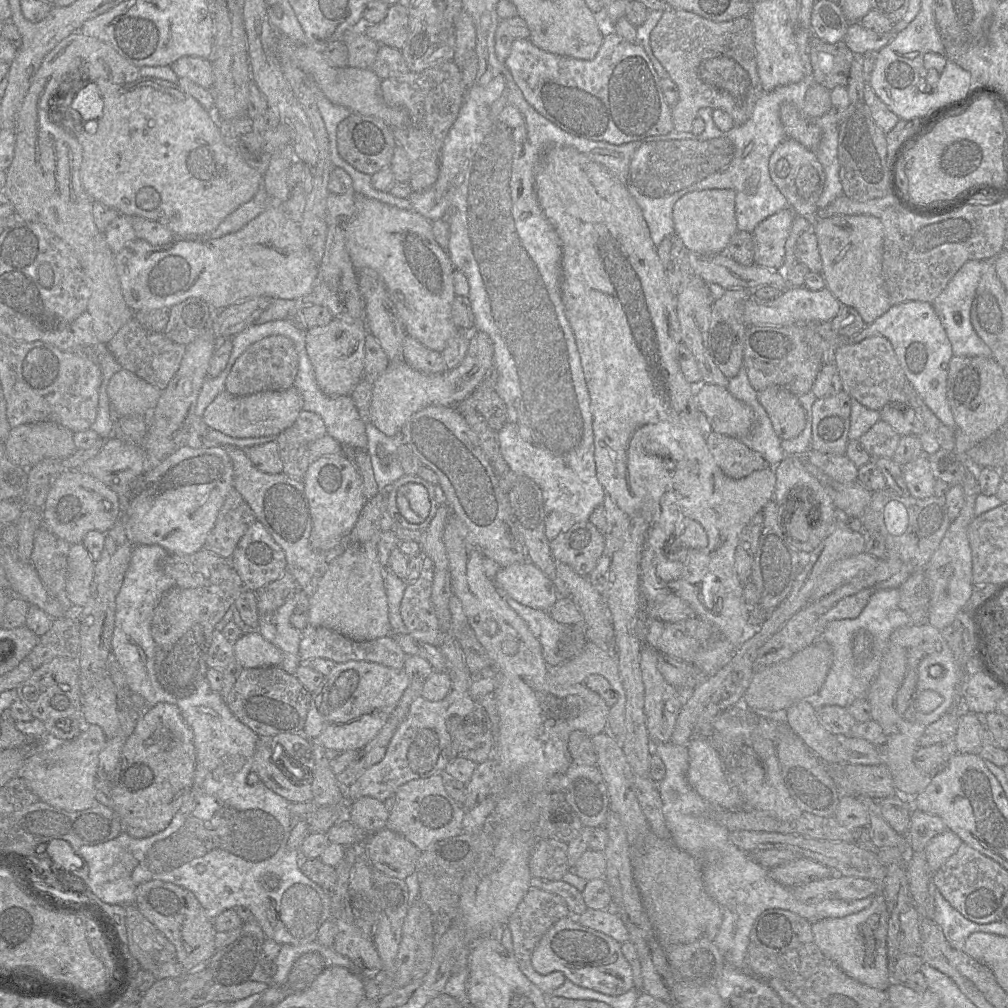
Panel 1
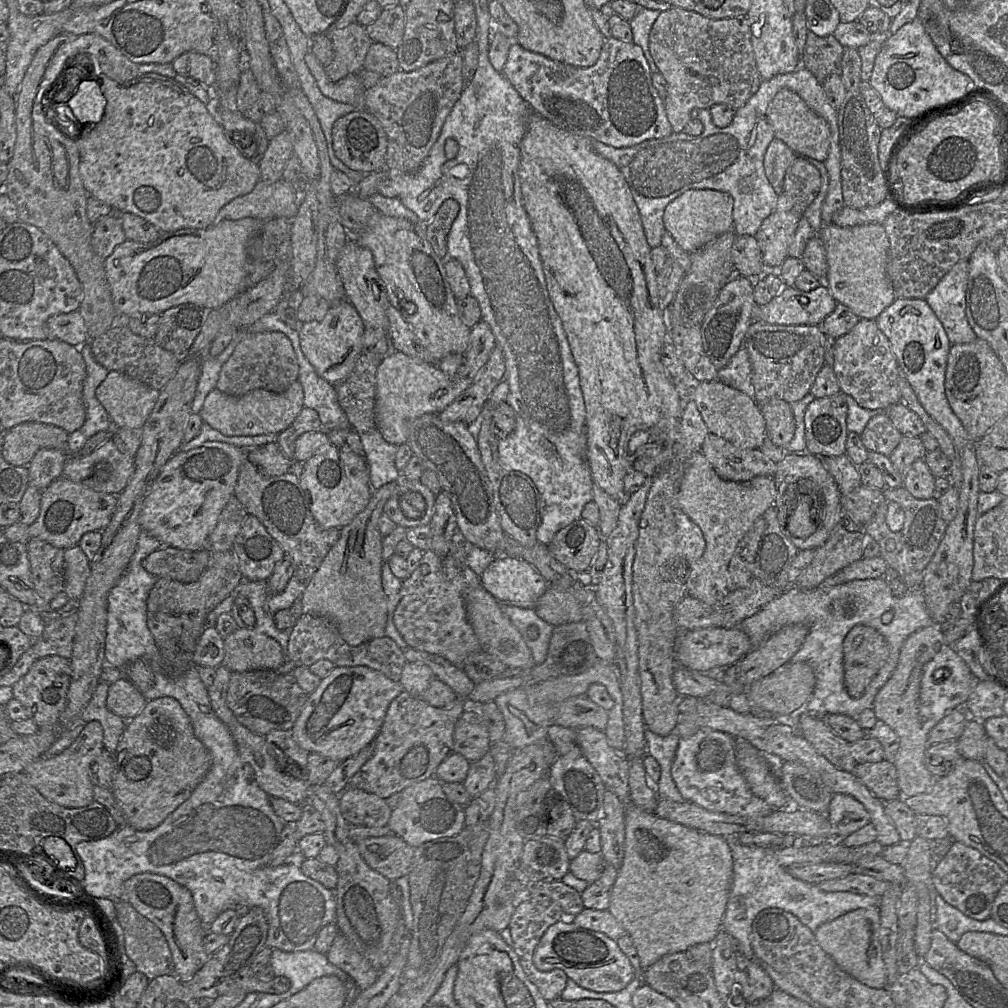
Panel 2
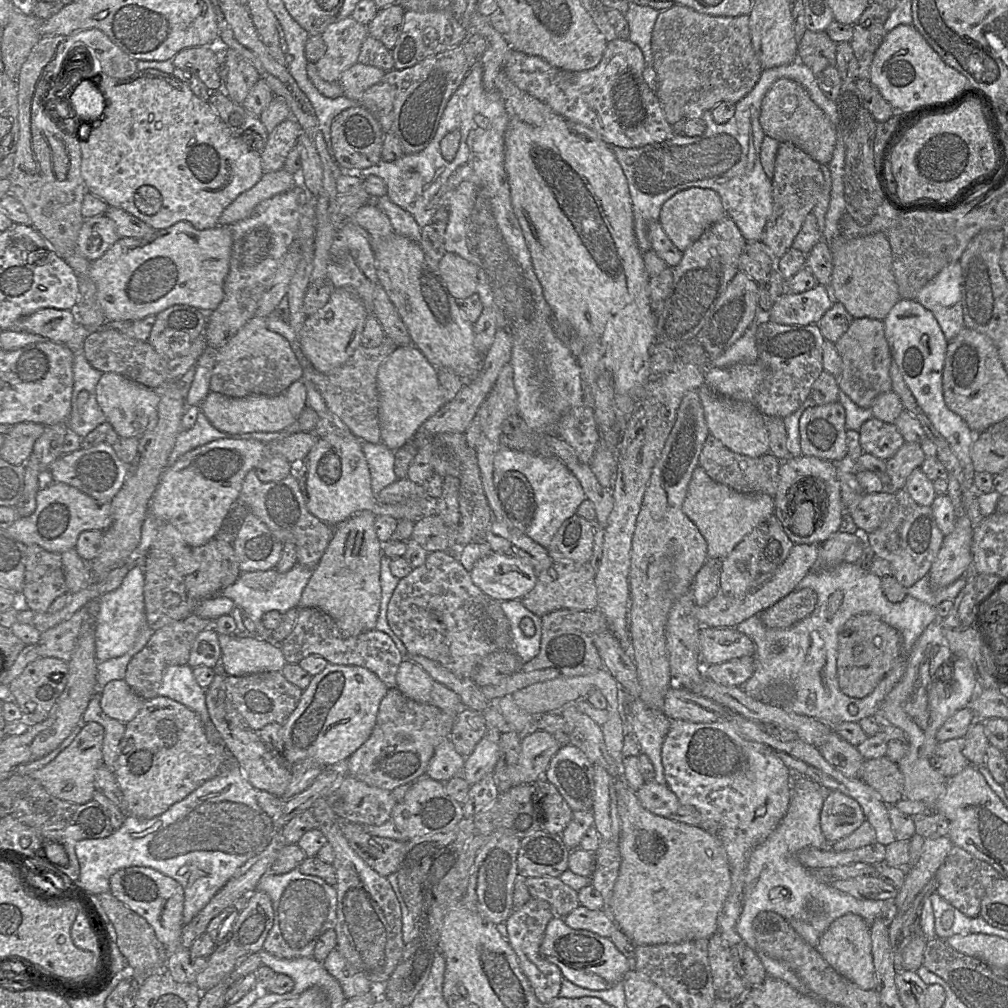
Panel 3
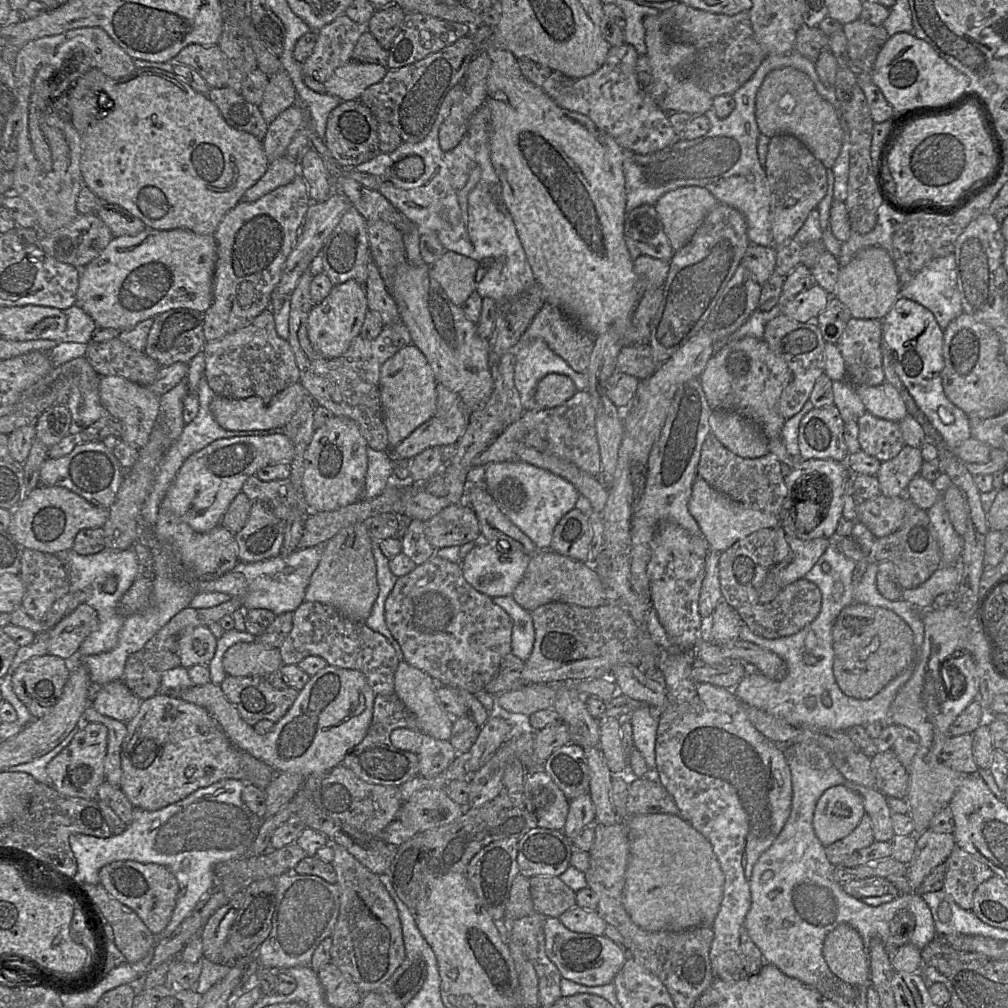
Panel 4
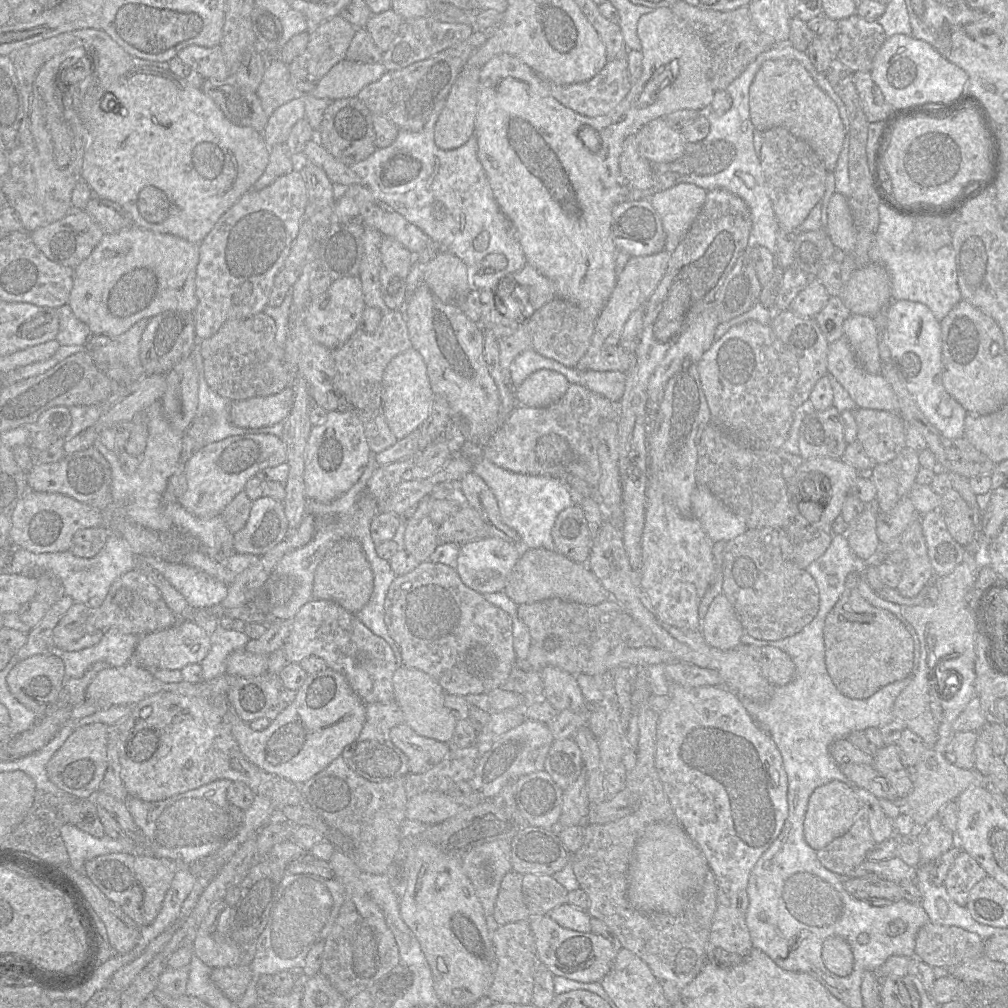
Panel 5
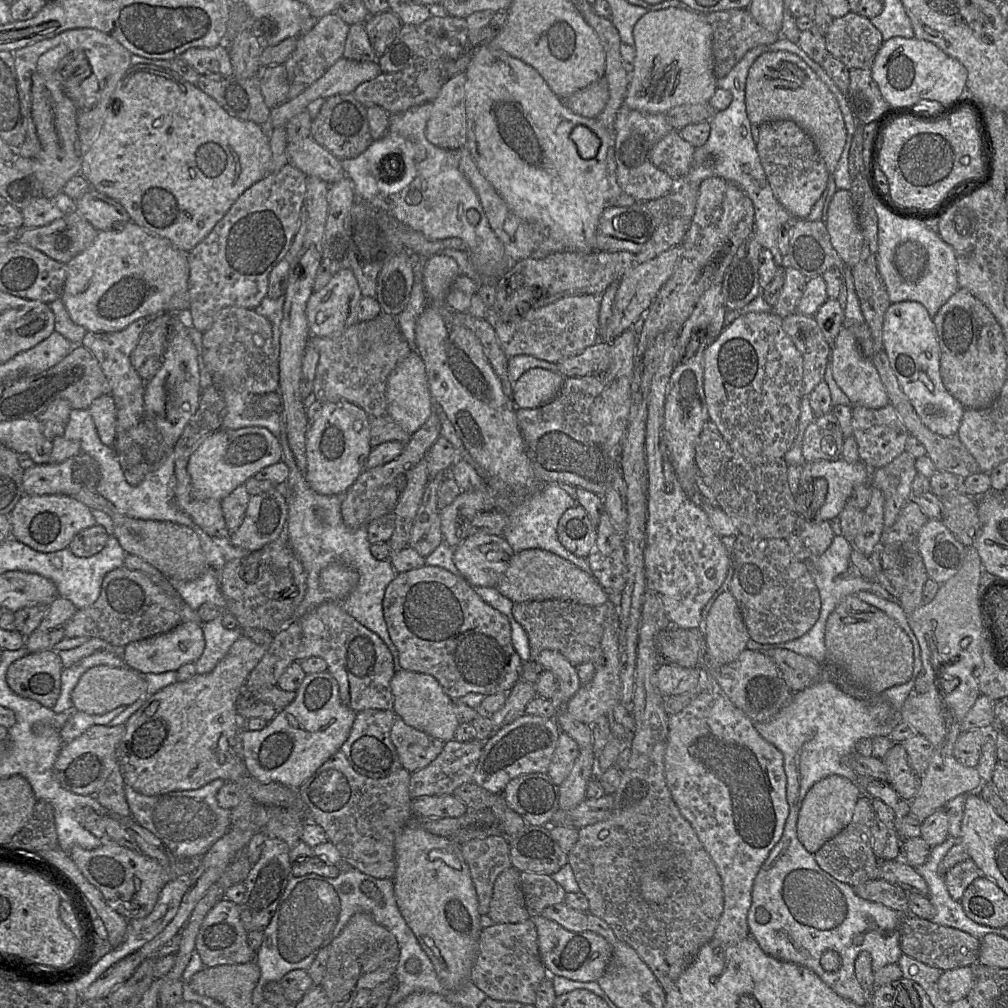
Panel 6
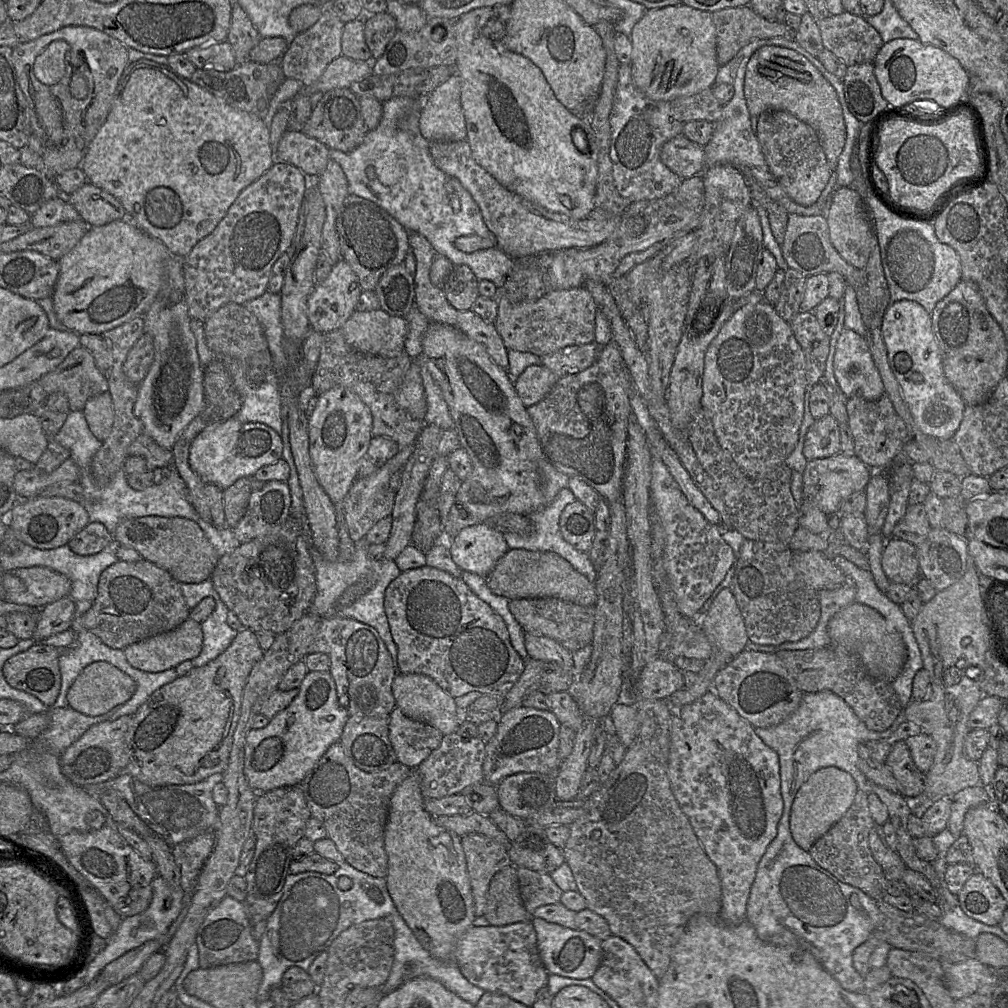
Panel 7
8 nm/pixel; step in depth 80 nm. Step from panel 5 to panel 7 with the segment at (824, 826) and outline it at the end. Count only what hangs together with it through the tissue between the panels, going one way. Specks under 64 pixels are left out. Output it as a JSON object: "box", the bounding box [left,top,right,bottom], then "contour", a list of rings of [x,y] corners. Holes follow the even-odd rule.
{"box":[790,767,857,852],"contour":[[[837,767],[821,768],[810,775],[799,789],[791,808],[790,830],[795,843],[809,852],[815,842],[843,817],[857,792],[853,777]]]}

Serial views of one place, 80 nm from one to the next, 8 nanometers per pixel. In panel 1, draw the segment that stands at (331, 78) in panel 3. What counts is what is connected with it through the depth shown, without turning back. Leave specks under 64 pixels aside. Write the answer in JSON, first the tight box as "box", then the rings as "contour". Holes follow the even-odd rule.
{"box":[342,31,380,69],"contour":[[[347,31],[342,41],[347,46],[347,66],[366,69],[375,61],[380,44],[366,36],[363,31]]]}

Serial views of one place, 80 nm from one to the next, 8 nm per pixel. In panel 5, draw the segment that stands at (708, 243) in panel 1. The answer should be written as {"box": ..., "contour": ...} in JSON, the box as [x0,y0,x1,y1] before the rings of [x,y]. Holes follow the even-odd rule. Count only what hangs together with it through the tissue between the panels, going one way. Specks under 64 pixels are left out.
{"box":[648,183,707,246],"contour":[[[679,183],[656,191],[648,198],[662,220],[669,246],[676,246],[686,235],[705,203],[707,191],[695,184]]]}

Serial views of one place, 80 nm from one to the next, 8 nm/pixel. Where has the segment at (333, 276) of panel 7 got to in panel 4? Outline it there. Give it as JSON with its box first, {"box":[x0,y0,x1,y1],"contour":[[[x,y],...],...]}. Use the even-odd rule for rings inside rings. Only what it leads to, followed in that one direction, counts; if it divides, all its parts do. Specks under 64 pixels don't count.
{"box":[308,280,367,359],"contour":[[[355,280],[334,285],[329,295],[312,307],[308,317],[308,338],[313,349],[328,359],[343,355],[352,341],[359,336],[367,311],[367,298],[362,285]]]}

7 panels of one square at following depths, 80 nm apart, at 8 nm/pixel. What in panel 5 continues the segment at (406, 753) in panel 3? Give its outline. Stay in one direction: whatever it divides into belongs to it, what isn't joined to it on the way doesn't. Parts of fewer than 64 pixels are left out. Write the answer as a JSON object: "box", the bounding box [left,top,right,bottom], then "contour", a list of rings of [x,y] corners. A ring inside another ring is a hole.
{"box":[342,700,409,782],"contour":[[[393,700],[388,703],[366,704],[366,719],[359,737],[347,745],[342,757],[347,765],[359,776],[371,782],[386,782],[409,774],[408,759],[390,740],[390,730],[404,723],[404,715]]]}

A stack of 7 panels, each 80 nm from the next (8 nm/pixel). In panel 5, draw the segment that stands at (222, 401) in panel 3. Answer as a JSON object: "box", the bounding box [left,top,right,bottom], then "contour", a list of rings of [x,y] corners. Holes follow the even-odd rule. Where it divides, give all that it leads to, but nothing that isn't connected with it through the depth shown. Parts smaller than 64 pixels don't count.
{"box":[230,387,294,429],"contour":[[[291,387],[270,396],[256,396],[234,401],[230,409],[230,420],[238,427],[257,429],[284,422],[289,416],[294,401]]]}

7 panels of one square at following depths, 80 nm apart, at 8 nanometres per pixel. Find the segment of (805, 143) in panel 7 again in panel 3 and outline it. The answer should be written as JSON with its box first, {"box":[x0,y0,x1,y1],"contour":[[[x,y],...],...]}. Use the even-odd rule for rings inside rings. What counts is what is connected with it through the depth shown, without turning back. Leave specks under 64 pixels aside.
{"box":[761,142,824,260],"contour":[[[779,142],[771,186],[772,211],[761,242],[767,246],[777,260],[791,248],[805,218],[812,212],[819,200],[824,187],[824,176],[820,164],[806,152],[790,142]]]}

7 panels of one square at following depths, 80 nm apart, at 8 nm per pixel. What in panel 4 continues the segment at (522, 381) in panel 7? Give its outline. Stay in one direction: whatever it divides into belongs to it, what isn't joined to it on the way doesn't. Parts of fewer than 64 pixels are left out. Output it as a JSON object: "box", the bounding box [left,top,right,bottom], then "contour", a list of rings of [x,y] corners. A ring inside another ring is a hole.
{"box":[534,373,576,408],"contour":[[[550,373],[538,382],[534,400],[540,408],[552,408],[565,402],[576,391],[570,378],[563,374]]]}

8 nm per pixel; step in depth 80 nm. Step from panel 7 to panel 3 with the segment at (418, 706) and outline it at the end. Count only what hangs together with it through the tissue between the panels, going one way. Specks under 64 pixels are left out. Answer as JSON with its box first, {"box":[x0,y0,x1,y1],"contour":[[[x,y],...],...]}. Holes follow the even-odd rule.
{"box":[396,660,434,704],"contour":[[[403,660],[396,674],[396,686],[404,696],[418,703],[429,704],[434,681],[417,663]]]}

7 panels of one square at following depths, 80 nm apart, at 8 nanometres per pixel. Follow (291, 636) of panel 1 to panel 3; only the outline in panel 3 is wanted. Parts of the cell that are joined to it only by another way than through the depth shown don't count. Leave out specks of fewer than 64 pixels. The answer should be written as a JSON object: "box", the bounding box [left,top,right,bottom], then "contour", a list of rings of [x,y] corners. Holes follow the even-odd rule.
{"box":[216,563,315,644],"contour":[[[296,563],[291,570],[286,573],[277,572],[276,568],[266,571],[255,571],[241,573],[238,580],[216,595],[231,599],[235,607],[245,612],[255,624],[253,637],[269,642],[270,644],[280,644],[272,639],[270,630],[266,629],[262,623],[262,617],[269,611],[277,611],[282,615],[291,608],[297,607],[315,568],[308,568]]]}

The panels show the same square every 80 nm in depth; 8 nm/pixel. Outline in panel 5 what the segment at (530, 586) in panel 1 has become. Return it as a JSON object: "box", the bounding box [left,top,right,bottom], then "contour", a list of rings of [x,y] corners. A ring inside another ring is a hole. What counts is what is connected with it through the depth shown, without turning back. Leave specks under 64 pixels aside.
{"box":[457,537,523,593],"contour":[[[487,537],[460,545],[457,558],[457,573],[463,583],[480,593],[503,592],[508,578],[517,564],[523,549],[501,538]]]}

